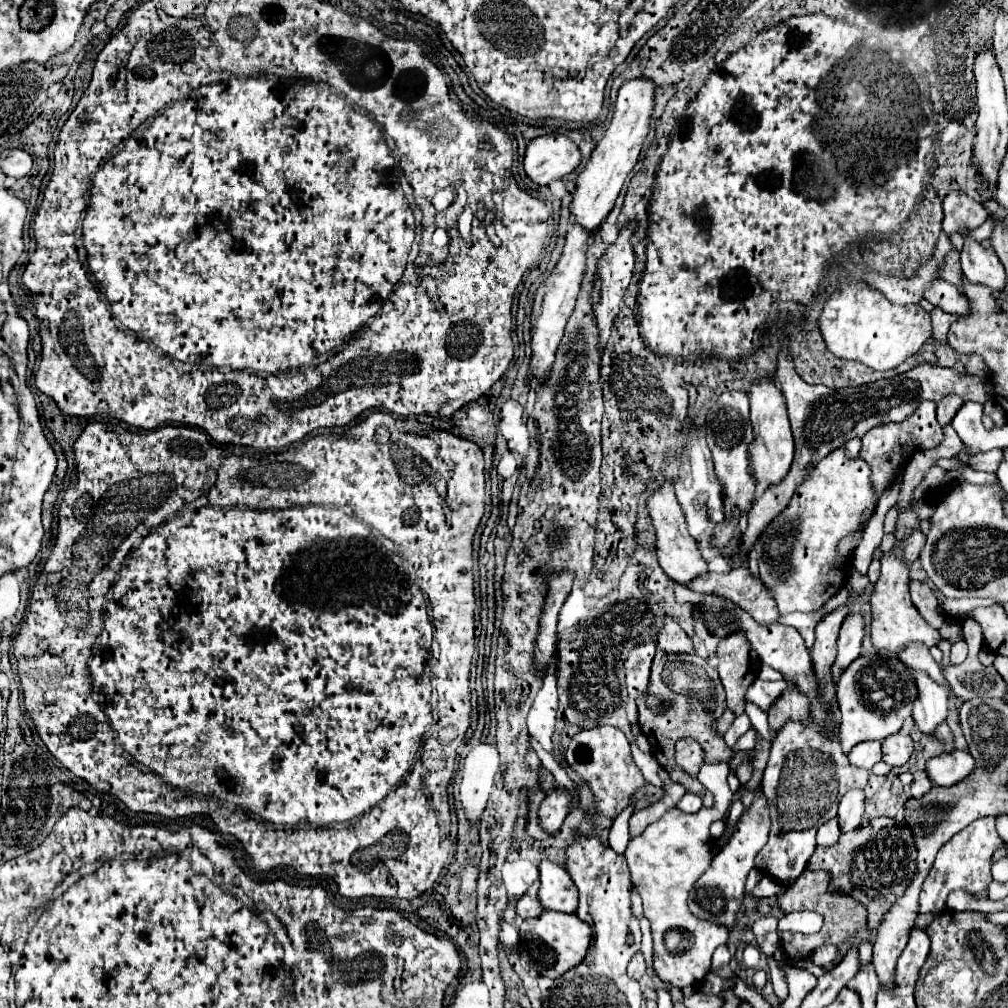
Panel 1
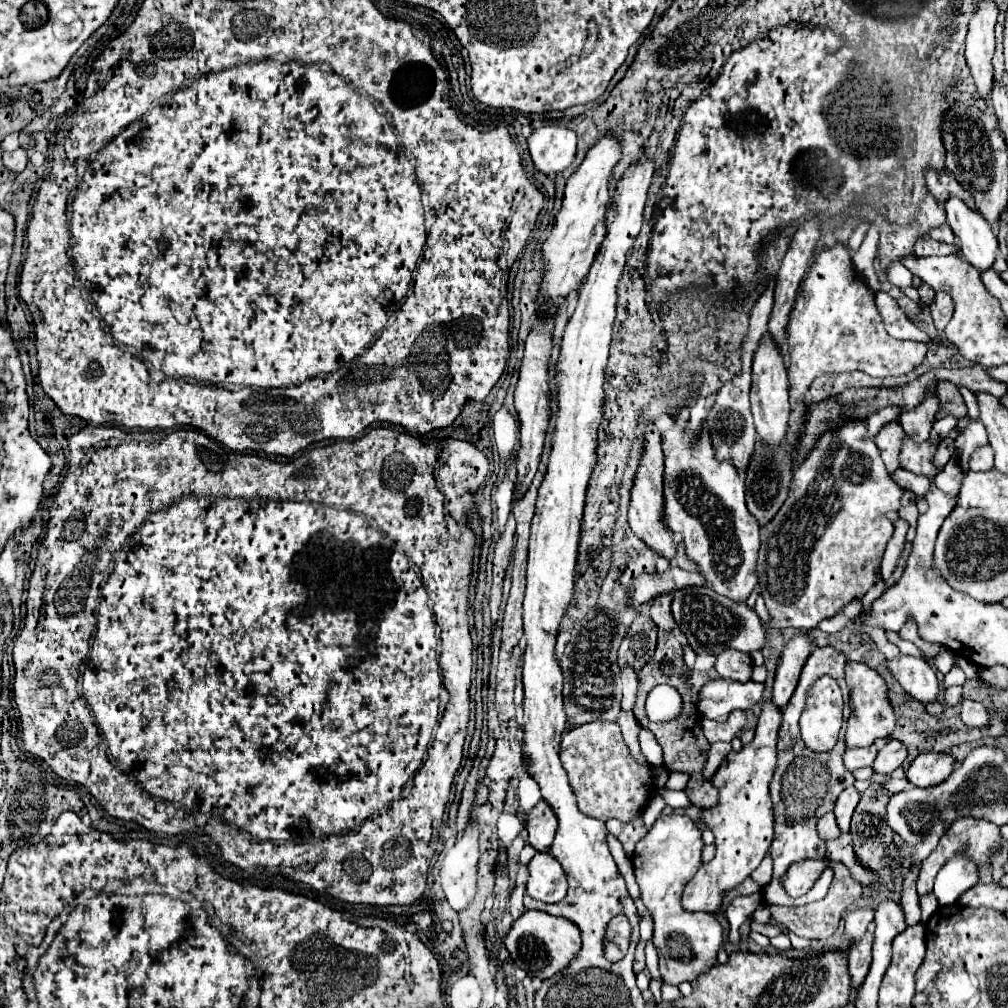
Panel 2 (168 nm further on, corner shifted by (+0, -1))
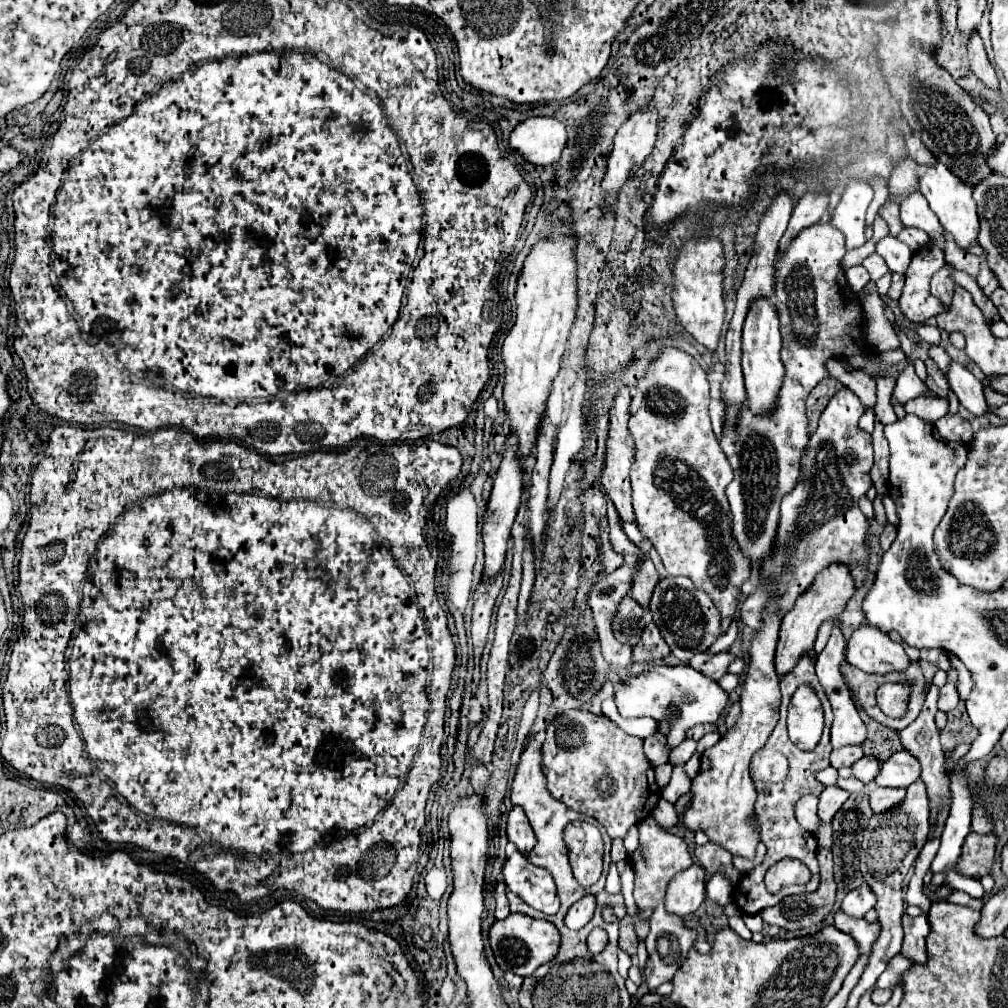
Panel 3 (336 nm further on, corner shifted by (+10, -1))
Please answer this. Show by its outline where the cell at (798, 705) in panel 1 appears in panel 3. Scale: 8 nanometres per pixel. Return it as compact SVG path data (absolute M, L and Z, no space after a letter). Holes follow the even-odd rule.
M831 564L825 572L821 572L821 576L817 576L813 588L809 588L809 592L803 592L797 598L797 604L781 620L779 644L775 652L775 668L779 676L787 674L789 668L793 668L797 660L813 648L821 624L829 618L837 618L853 594L855 594L855 584L853 578L849 578L849 568L845 568L845 564Z

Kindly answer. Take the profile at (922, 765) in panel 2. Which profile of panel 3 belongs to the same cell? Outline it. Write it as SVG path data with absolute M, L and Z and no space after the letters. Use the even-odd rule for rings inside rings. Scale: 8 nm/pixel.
M897 750L881 764L881 770L875 778L877 786L907 788L921 776L921 764L907 750Z

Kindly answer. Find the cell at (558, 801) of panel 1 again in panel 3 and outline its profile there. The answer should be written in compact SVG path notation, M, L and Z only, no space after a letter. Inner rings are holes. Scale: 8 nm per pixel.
M517 806L509 812L507 838L517 846L517 850L519 850L521 854L531 852L531 848L533 848L533 844L535 844L533 828L531 828L525 812L521 812L521 808L517 808Z

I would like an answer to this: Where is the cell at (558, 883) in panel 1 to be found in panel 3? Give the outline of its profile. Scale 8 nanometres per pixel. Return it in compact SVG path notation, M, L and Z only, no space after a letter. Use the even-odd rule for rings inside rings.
M513 852L503 864L503 876L507 888L527 904L545 914L557 914L559 898L553 878L547 870L529 864L521 852Z

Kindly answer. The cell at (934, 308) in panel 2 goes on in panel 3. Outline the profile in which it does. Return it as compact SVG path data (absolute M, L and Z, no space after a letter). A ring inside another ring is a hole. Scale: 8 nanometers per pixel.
M945 264L931 276L931 294L937 296L943 304L951 304L951 296L955 290L955 280L951 276L951 270L953 266Z

